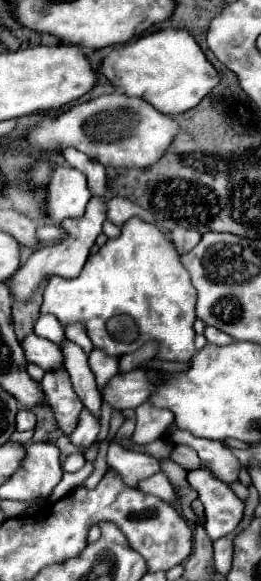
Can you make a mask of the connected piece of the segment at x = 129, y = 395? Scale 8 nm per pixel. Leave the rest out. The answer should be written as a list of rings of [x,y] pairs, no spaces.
[[[133,369],[129,373],[117,373],[109,383],[103,387],[103,401],[109,403],[113,409],[135,409],[149,399],[153,391],[151,381],[143,369]]]

